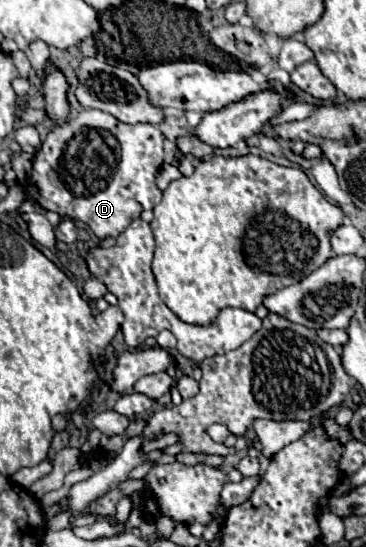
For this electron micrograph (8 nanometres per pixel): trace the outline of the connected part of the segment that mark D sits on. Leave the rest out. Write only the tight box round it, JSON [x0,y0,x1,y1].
[28,110,164,240]

